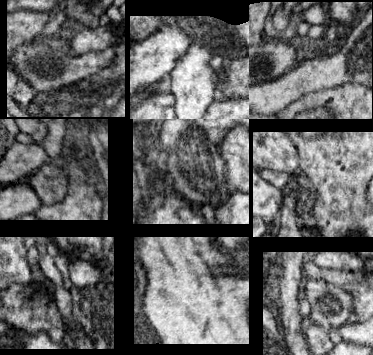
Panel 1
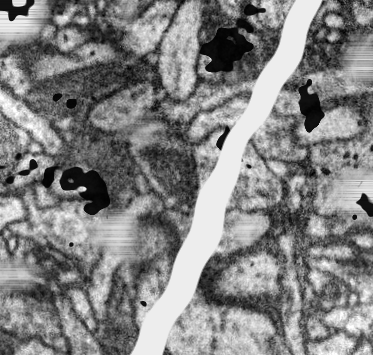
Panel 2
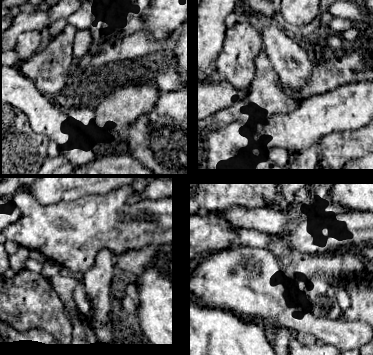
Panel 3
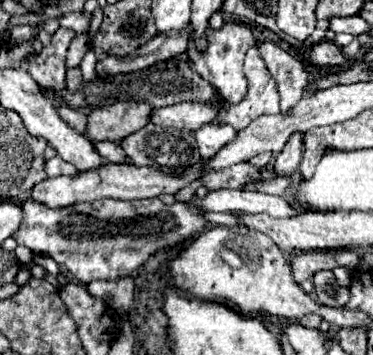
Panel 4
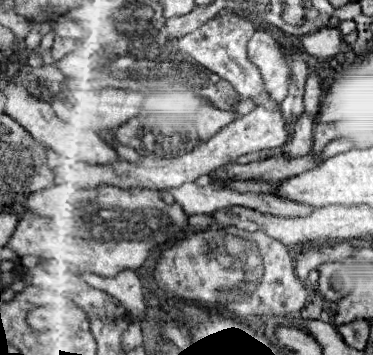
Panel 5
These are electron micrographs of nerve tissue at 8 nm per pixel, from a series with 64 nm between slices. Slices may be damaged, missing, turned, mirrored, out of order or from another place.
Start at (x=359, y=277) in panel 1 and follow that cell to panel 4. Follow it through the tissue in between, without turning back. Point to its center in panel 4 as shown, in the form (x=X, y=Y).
(x=372, y=292)

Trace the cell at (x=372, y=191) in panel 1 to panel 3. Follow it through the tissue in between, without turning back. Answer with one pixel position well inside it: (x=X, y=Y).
(x=369, y=190)

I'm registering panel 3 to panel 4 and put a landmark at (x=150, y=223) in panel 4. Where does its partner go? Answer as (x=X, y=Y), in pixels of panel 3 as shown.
(x=130, y=217)

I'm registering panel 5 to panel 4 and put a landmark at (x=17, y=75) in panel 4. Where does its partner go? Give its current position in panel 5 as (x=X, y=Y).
(x=15, y=85)

